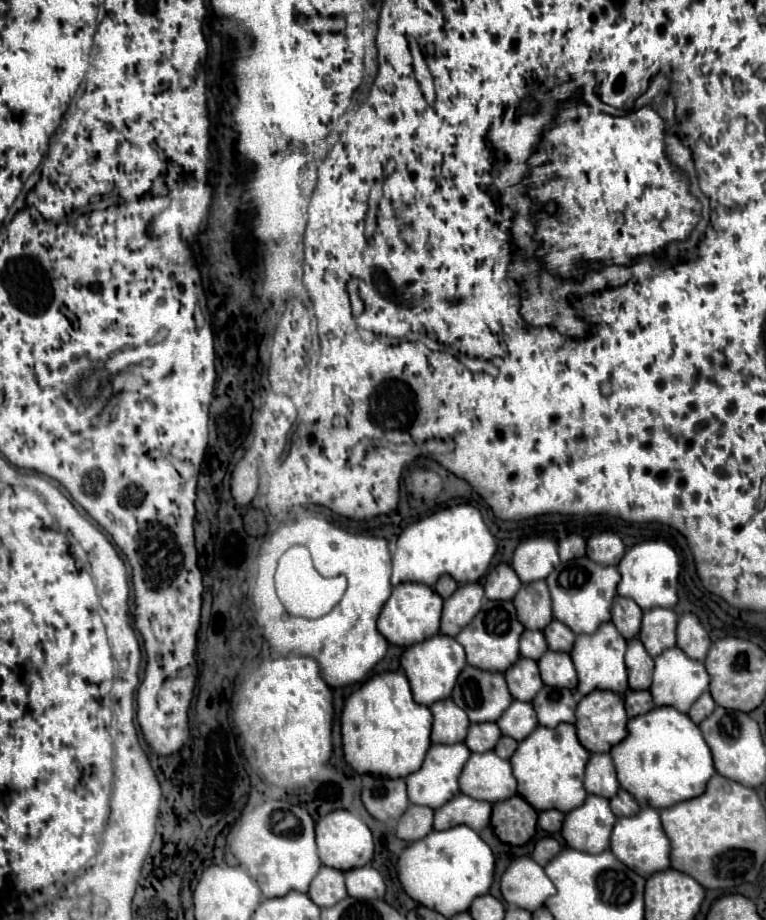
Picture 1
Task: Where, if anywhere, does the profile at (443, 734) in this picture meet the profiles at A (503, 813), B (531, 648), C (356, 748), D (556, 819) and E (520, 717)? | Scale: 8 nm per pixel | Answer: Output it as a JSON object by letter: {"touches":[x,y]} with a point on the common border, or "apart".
{"A":"apart","B":"apart","C":{"touches":[431,724]},"D":"apart","E":"apart"}

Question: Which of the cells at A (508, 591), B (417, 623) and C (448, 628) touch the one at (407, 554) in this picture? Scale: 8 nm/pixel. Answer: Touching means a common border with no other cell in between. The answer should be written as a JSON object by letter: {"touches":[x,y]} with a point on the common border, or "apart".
{"A":{"touches":[487,572]},"B":{"touches":[414,581]},"C":{"touches":[469,581]}}

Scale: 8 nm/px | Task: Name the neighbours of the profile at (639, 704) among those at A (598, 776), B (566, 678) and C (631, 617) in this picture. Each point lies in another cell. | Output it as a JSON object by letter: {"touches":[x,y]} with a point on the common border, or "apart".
{"A":"apart","B":"apart","C":"apart"}

